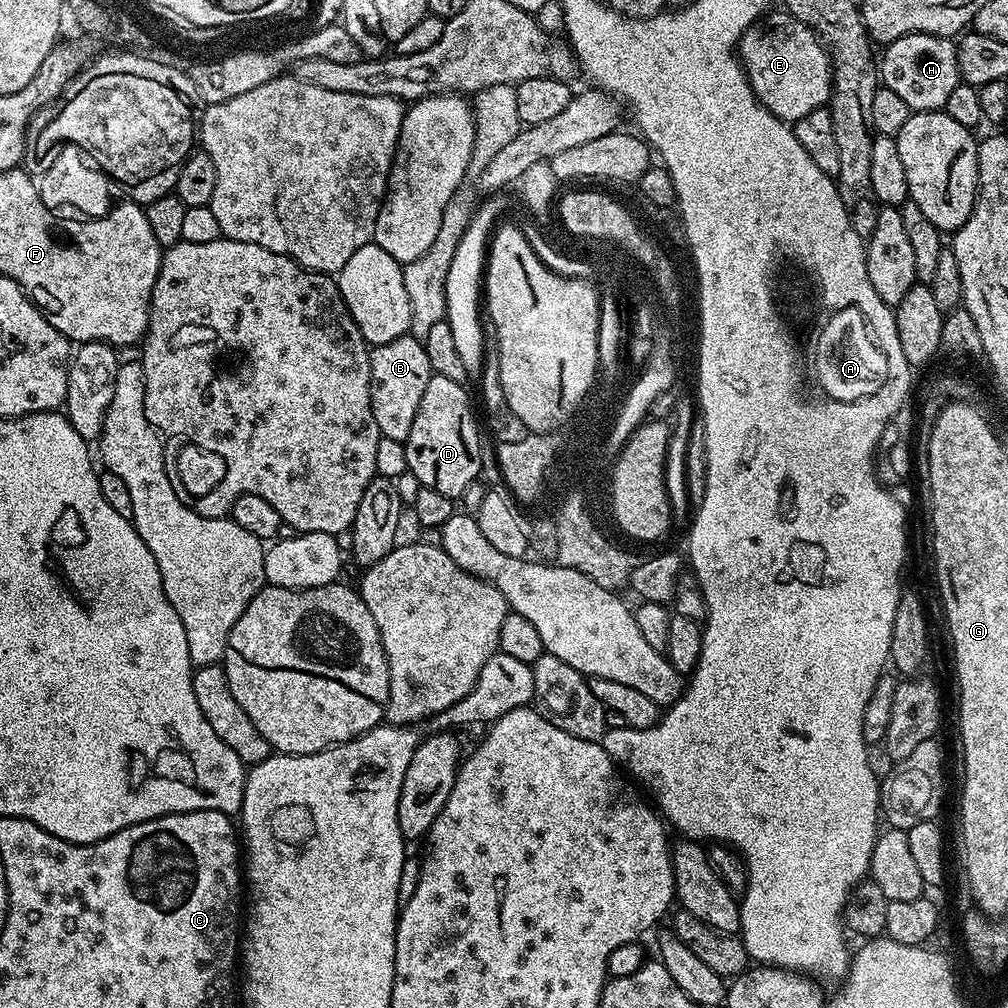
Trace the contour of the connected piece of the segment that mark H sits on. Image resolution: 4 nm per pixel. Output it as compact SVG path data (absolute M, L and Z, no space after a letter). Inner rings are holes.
M915 32L906 34L898 38L894 43L887 45L883 49L884 57L881 55L878 60L878 76L882 81L883 87L894 90L902 102L912 112L934 112L943 109L946 98L950 98L954 86L962 83L960 71L958 70L958 58L956 57L956 45L947 36L931 36Z

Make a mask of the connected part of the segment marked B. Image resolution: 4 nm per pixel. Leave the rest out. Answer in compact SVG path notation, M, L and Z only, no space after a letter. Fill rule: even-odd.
M411 334L394 338L394 342L375 345L370 352L370 394L372 395L372 413L374 422L385 440L404 441L410 434L414 414L418 414L418 402L422 402L422 393L426 382L434 375L430 359L424 349L423 339Z

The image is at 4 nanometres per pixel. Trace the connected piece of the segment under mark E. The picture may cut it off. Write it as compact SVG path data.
M772 10L759 22L751 24L740 35L738 55L756 99L779 120L785 122L801 120L806 118L806 114L810 114L810 110L825 107L832 99L832 65L824 45L820 43L812 29L795 20L788 12Z

